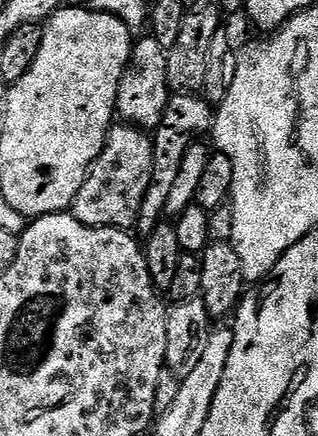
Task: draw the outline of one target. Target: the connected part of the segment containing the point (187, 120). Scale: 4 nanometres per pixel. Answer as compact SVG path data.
M176 93L169 98L166 113L162 113L162 121L151 132L152 168L150 183L146 195L142 197L140 215L134 224L135 230L141 231L141 236L147 237L161 223L166 201L170 197L170 189L178 177L182 160L195 143L201 142L211 132L214 122L214 107L207 99L196 93Z

